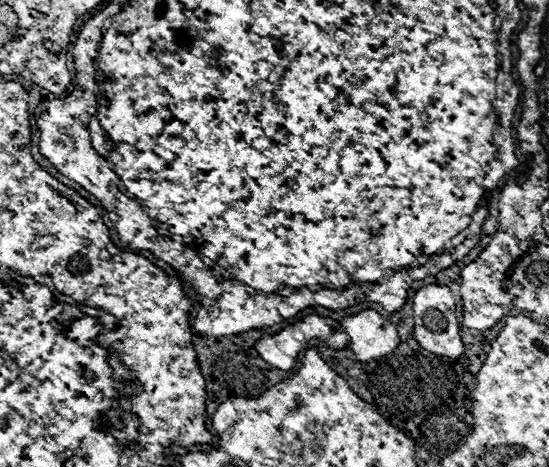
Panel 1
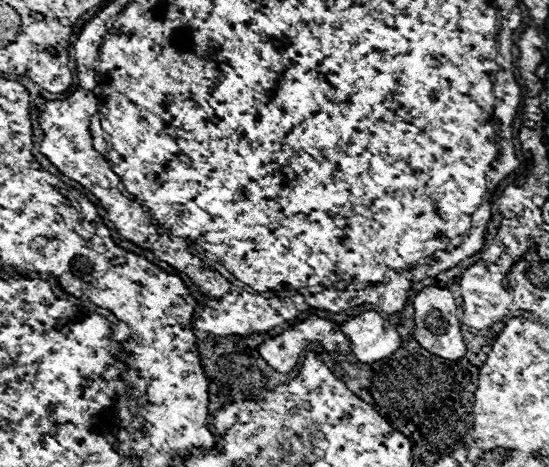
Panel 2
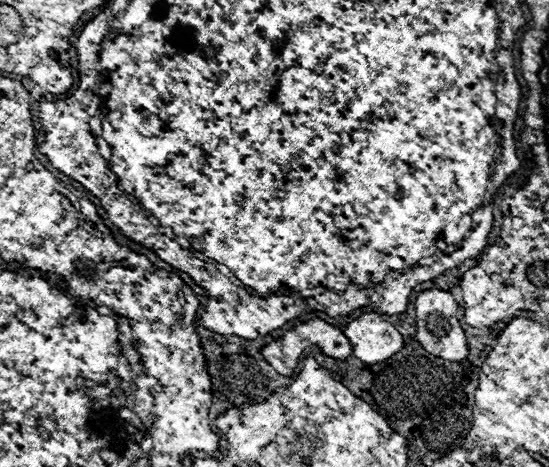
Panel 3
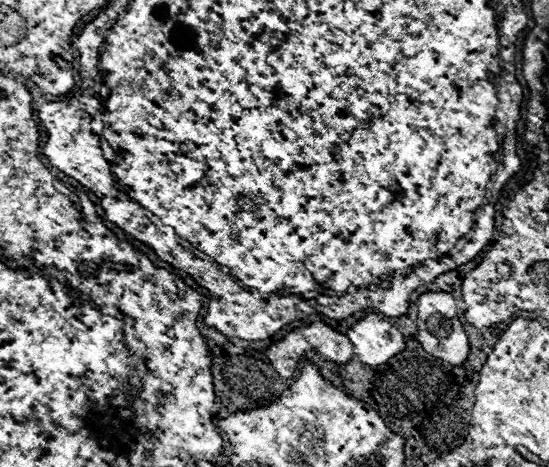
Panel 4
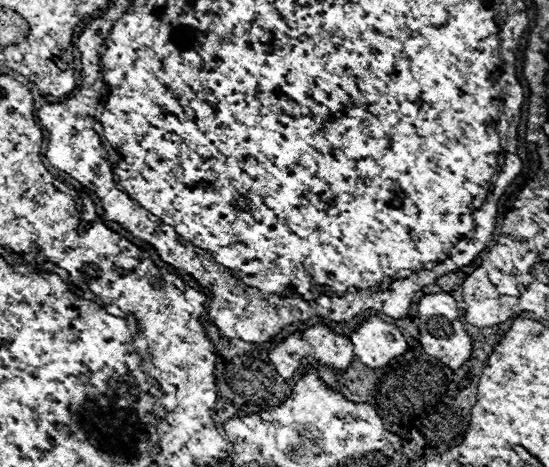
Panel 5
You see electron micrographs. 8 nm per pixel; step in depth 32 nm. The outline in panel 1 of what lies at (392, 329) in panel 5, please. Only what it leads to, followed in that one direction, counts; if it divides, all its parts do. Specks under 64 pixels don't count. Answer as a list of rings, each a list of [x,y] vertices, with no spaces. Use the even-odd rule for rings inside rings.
[[[372,308],[346,316],[340,320],[340,324],[344,326],[350,338],[350,350],[356,354],[356,360],[360,362],[386,356],[400,342],[396,326]]]

